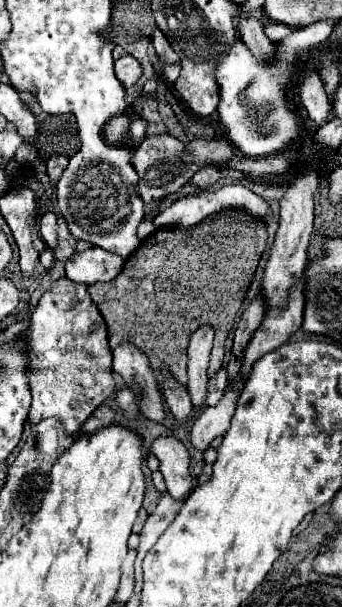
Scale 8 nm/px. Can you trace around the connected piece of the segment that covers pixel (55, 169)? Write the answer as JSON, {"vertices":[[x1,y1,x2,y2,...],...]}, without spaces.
{"vertices":[[53,155,53,157,47,159,47,175,49,175,51,183,59,181,59,177,65,171,67,163,69,163,69,157,63,157,63,155]]}

